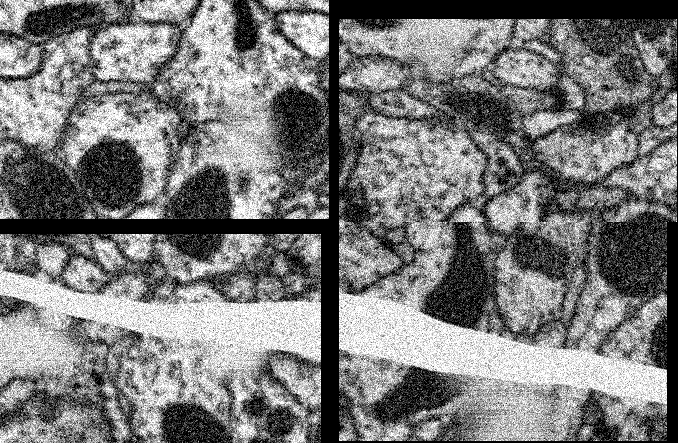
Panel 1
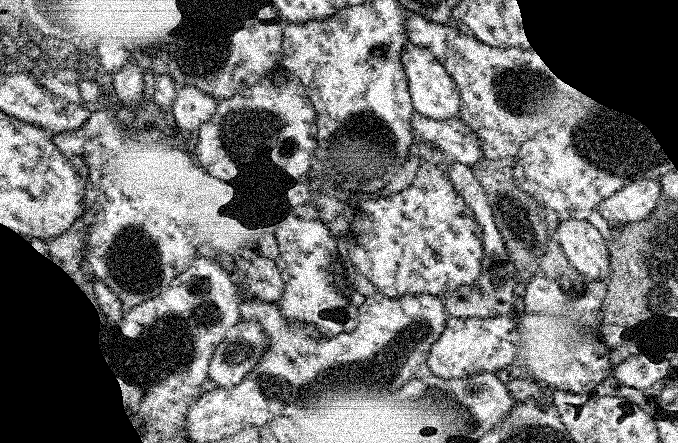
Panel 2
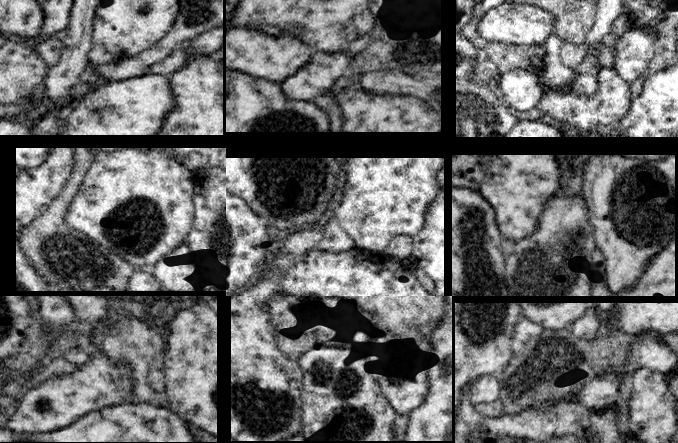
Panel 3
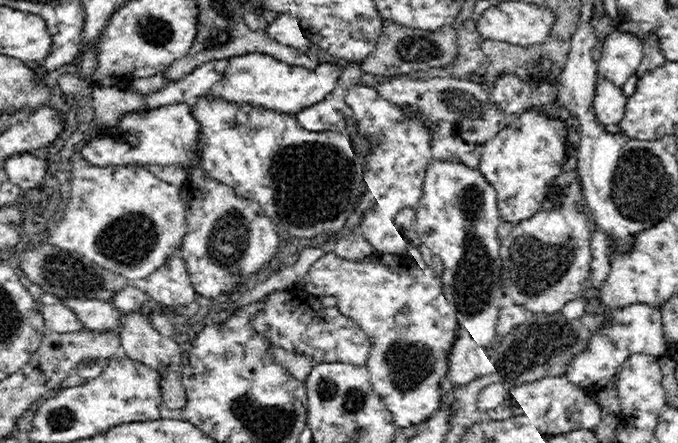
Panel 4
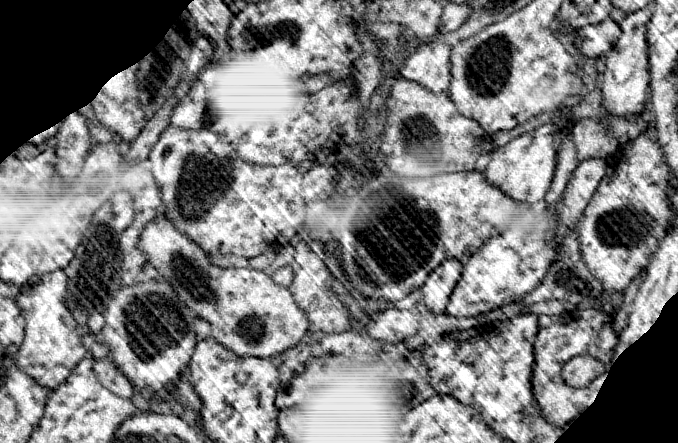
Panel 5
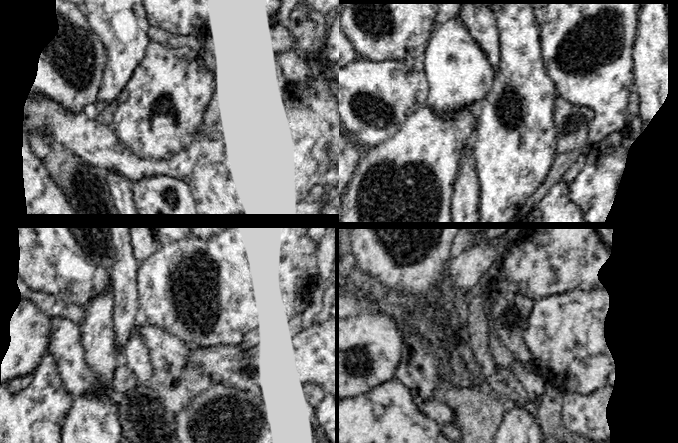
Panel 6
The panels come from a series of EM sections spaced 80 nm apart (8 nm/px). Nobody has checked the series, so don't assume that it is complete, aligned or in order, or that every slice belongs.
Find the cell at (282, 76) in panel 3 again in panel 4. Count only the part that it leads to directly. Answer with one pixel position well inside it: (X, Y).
(257, 79)

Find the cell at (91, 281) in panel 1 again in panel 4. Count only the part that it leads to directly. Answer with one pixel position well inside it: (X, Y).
(95, 315)

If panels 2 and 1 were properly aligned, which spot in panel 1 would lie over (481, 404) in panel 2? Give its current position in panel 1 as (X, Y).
(561, 230)

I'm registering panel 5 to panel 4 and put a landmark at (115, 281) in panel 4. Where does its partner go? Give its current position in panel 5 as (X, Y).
(466, 23)

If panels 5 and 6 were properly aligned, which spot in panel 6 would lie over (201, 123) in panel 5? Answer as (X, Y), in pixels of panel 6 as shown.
(154, 241)

